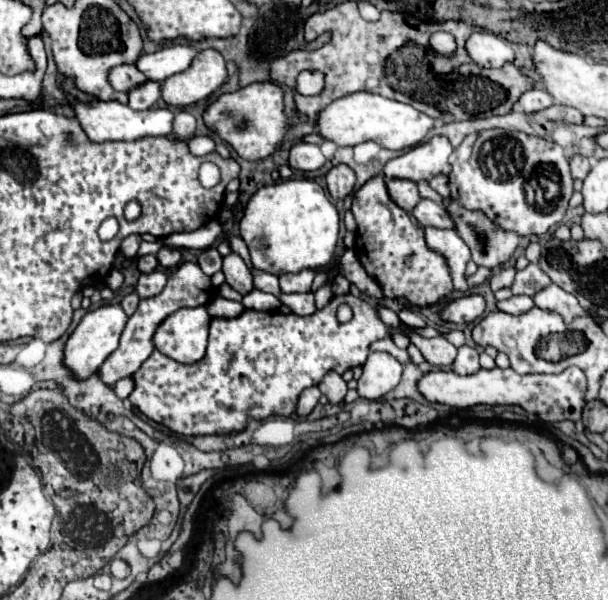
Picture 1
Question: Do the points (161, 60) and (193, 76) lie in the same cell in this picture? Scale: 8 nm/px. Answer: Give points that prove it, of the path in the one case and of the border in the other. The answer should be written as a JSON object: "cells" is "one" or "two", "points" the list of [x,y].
{"cells":"two","points":[[161,84],[168,77],[188,69],[199,51]]}

